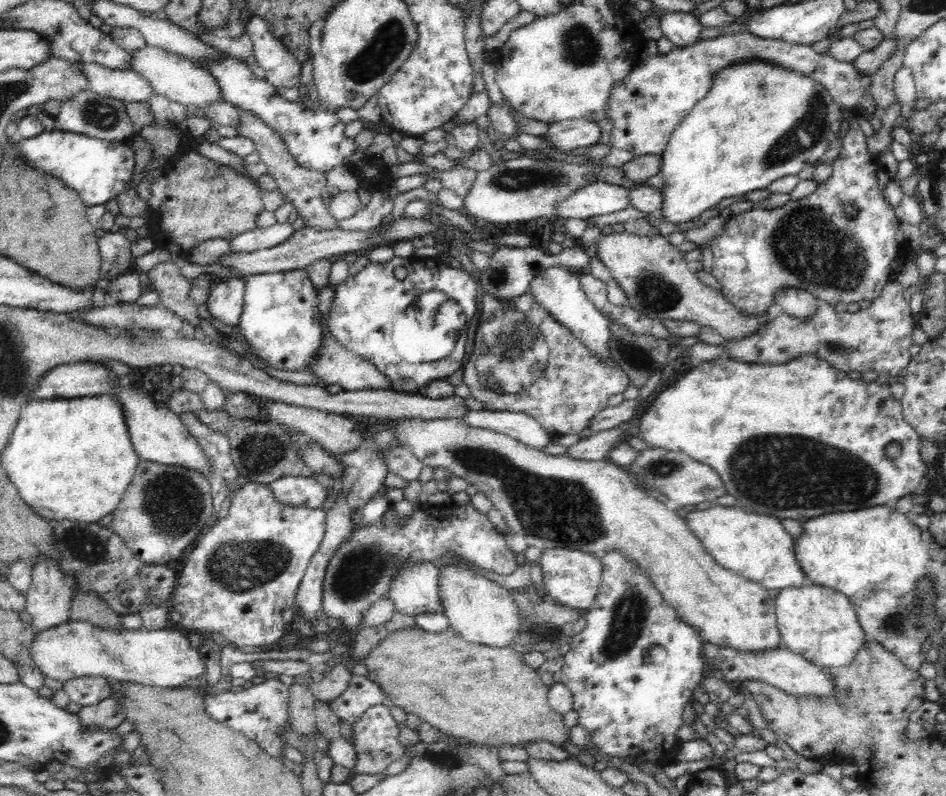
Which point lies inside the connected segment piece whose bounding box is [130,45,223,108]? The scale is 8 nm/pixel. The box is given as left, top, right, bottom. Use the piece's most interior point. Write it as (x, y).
(185, 82)

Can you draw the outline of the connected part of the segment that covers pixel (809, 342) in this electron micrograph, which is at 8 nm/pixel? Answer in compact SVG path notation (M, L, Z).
M892 279L883 286L870 307L857 312L837 312L835 305L819 299L816 312L807 320L775 312L761 331L724 342L725 358L756 364L784 364L802 354L811 354L846 373L874 370L879 375L897 376L911 361L908 348L913 344L912 332L918 322L904 299L904 289Z

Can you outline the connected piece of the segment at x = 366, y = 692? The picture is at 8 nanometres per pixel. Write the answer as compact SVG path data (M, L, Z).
M352 674L350 686L338 698L328 701L328 705L340 720L351 725L358 722L368 709L381 705L389 708L397 725L407 725L407 712L392 703L374 681L362 675Z

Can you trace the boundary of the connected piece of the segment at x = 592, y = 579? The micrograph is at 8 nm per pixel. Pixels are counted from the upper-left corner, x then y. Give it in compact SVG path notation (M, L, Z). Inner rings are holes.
M548 548L542 551L538 562L542 569L543 591L546 596L554 599L557 605L576 610L589 610L594 605L602 584L603 564L598 555L571 548Z

